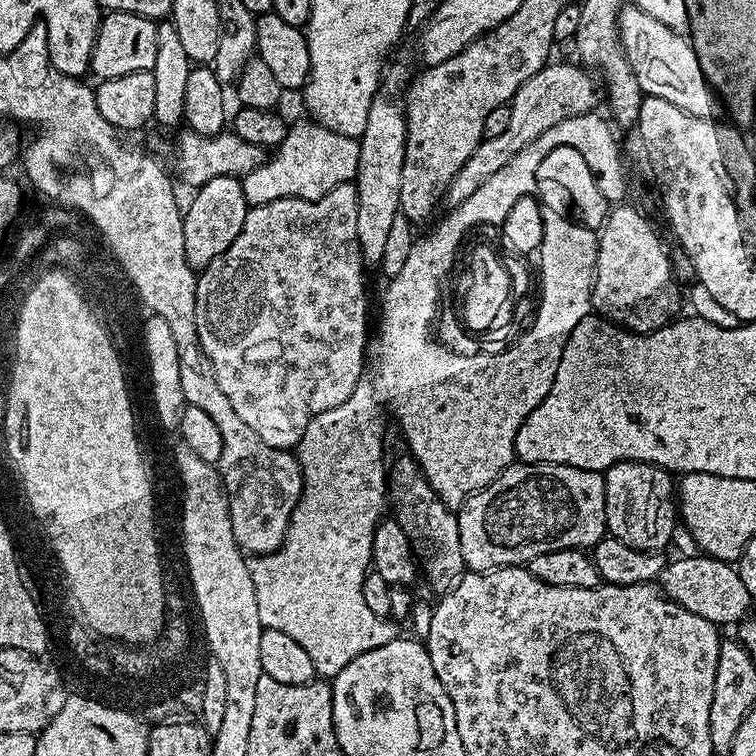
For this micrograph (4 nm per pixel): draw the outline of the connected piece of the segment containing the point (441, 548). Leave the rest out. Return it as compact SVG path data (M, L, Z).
M403 454L396 461L391 461L388 477L388 494L386 497L387 507L390 509L391 519L398 521L402 530L415 542L414 546L418 555L419 563L422 565L422 580L425 580L436 594L449 592L457 582L464 577L466 571L464 559L462 558L462 534L458 534L458 515L447 504L443 504L438 498L424 472L420 469L420 463L410 454Z

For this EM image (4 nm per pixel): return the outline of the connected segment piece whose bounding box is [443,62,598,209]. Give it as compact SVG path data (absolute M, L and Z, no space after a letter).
M549 63L538 74L530 77L512 95L508 104L510 122L507 124L506 130L502 134L498 134L498 138L481 140L480 145L474 150L474 154L470 154L466 166L462 166L462 170L458 170L458 174L445 190L443 203L448 204L449 209L462 206L462 202L466 202L466 198L470 198L470 194L474 194L474 190L478 190L478 186L482 186L482 182L486 182L486 178L498 174L498 170L502 170L502 166L506 166L506 162L510 162L510 158L514 158L514 154L518 154L530 142L534 142L534 138L546 134L546 130L550 130L550 126L558 126L558 122L562 122L566 118L574 118L593 111L597 107L595 105L596 96L598 100L597 81L579 63Z

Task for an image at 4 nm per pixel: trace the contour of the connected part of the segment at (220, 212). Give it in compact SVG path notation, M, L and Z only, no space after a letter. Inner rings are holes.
M234 176L210 178L210 182L199 185L195 192L196 197L189 202L188 208L186 204L183 209L182 238L186 242L186 262L193 270L203 270L206 266L210 266L210 262L214 262L214 258L218 258L218 254L222 254L228 249L230 242L234 242L234 238L238 238L238 234L242 230L242 222L246 222L246 214L250 206L246 202L243 183Z

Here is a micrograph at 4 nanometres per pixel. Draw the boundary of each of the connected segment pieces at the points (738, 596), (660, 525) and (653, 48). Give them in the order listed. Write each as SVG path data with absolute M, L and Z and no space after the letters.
M703 554L692 557L677 555L675 559L669 559L664 569L660 571L658 587L666 599L673 600L675 604L682 606L682 610L690 610L690 614L698 614L698 618L706 618L706 622L717 626L739 625L740 621L753 611L754 601L750 598L750 590L746 590L746 582L742 582L739 571L729 561Z
M623 460L603 473L606 486L606 526L607 535L626 542L626 546L634 546L647 552L664 552L672 543L672 535L678 525L678 500L674 495L673 477L664 468L653 464L643 464L633 460Z
M628 2L620 9L620 45L645 96L663 98L673 106L678 106L678 110L694 114L694 118L710 120L717 115L718 97L702 74L702 66L688 36L678 35L670 30L670 26L663 25L651 14L638 10L638 6Z

